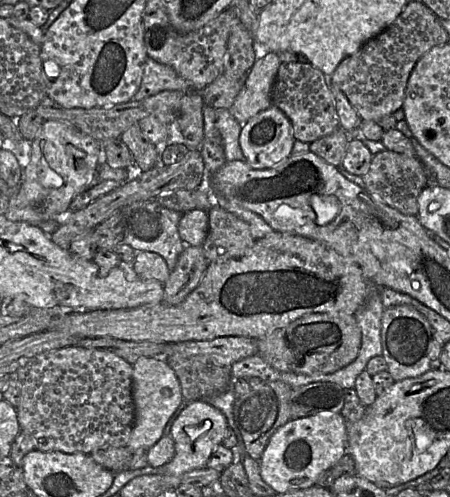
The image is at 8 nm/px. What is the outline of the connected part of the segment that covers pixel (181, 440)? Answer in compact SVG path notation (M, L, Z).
M204 400L188 402L175 420L171 437L175 443L175 456L165 466L164 474L178 476L186 472L205 468L215 449L222 444L229 429L224 413Z

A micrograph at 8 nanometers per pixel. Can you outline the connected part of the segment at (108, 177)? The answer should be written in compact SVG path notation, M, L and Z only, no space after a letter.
M107 162L100 164L87 185L74 197L70 212L81 210L96 199L120 187L128 180L126 168L112 168Z

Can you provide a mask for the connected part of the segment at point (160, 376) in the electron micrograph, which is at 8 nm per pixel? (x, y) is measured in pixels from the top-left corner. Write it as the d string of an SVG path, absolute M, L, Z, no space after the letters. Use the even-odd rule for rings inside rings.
M141 357L133 364L132 396L135 419L128 447L149 449L164 435L166 424L183 402L180 382L174 370L161 357Z

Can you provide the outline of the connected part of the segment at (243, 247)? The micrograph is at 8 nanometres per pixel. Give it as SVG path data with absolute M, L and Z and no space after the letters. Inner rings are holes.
M212 204L208 210L208 233L202 245L209 263L241 258L255 241L247 222Z

